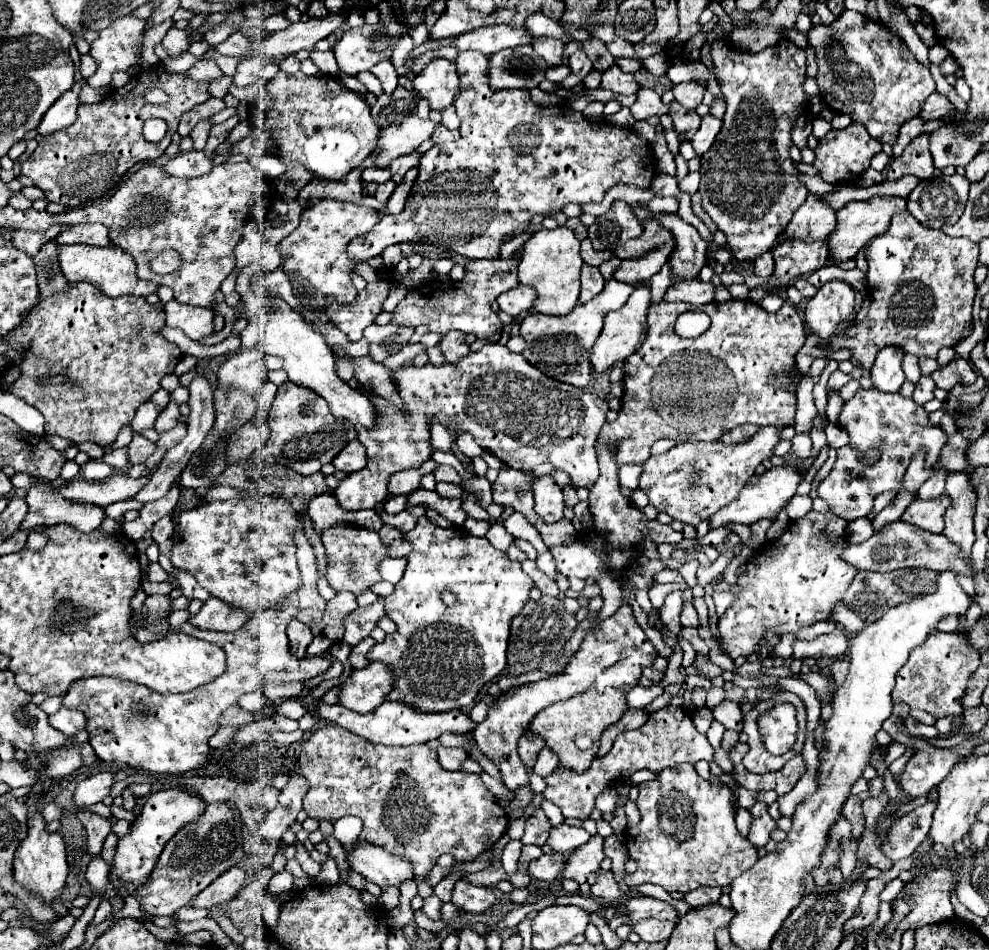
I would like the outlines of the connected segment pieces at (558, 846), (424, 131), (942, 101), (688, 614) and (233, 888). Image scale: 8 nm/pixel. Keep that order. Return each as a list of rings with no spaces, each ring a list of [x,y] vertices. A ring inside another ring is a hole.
[[[563,822],[561,826],[551,828],[547,844],[549,844],[555,852],[567,854],[567,852],[571,852],[571,850],[579,848],[581,844],[585,844],[589,838],[591,838],[591,836],[587,834],[587,830],[585,830],[585,828]]]
[[[413,114],[413,116],[407,116],[403,120],[403,124],[381,130],[379,142],[377,142],[377,148],[381,148],[381,152],[375,158],[375,166],[387,168],[391,164],[391,160],[413,152],[417,146],[421,146],[425,140],[429,140],[433,136],[433,130],[437,126],[439,126],[439,122],[435,122],[431,118],[423,120],[417,114]]]
[[[933,92],[931,98],[927,100],[927,104],[923,104],[919,116],[925,118],[925,120],[935,120],[935,118],[943,118],[943,116],[955,116],[955,112],[957,110],[947,96]]]
[[[683,602],[683,610],[681,610],[681,624],[683,626],[697,626],[699,618],[697,618],[697,610],[693,606],[693,602]]]
[[[231,868],[229,872],[223,872],[217,880],[213,880],[213,884],[209,884],[209,888],[205,888],[205,892],[201,892],[201,896],[197,896],[197,900],[193,900],[193,904],[189,904],[191,908],[211,908],[219,902],[231,900],[237,890],[243,886],[245,880],[245,872],[241,868]]]

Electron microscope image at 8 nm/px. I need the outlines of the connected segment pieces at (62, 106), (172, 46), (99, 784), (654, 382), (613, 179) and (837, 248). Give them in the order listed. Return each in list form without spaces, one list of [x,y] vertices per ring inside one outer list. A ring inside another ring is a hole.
[[[75,84],[69,92],[65,92],[65,96],[61,96],[61,100],[57,100],[57,104],[53,104],[49,112],[45,112],[37,132],[47,136],[63,128],[69,128],[77,120],[77,108],[81,106],[79,92],[81,92],[81,84]]]
[[[171,28],[167,32],[167,36],[163,38],[163,46],[169,52],[169,56],[177,56],[183,50],[189,48],[189,40],[187,40],[187,30],[179,30],[179,28]]]
[[[99,772],[95,776],[85,778],[75,788],[75,796],[73,796],[75,808],[83,812],[83,810],[89,810],[89,806],[103,802],[103,798],[111,794],[113,784],[115,784],[115,778],[109,772]]]
[[[727,300],[709,302],[697,306],[711,318],[711,326],[695,340],[681,338],[675,334],[673,324],[679,312],[693,310],[693,304],[685,302],[659,302],[651,304],[647,314],[647,336],[641,348],[623,362],[623,398],[619,418],[601,428],[597,442],[613,446],[615,462],[643,464],[651,454],[651,446],[661,438],[673,438],[679,442],[709,440],[715,442],[721,434],[741,424],[755,426],[793,426],[795,424],[795,392],[775,388],[773,378],[779,372],[795,368],[795,354],[805,344],[807,332],[801,316],[791,304],[783,304],[781,310],[765,312],[757,302],[751,300]]]
[[[459,52],[455,64],[461,78],[461,92],[455,98],[457,116],[461,118],[461,138],[457,142],[433,146],[421,156],[419,176],[403,212],[397,216],[383,216],[371,232],[355,238],[349,244],[347,252],[355,262],[373,258],[387,246],[401,242],[443,246],[469,260],[499,258],[499,246],[503,238],[515,230],[525,228],[535,214],[547,216],[561,212],[569,202],[601,202],[607,190],[615,184],[635,184],[639,188],[651,186],[655,166],[647,156],[649,146],[645,140],[637,138],[631,128],[607,122],[593,124],[567,104],[539,106],[525,90],[489,88],[489,58],[481,52]]]
[[[875,196],[875,198],[865,200],[865,202],[849,202],[845,208],[837,210],[837,226],[835,226],[833,234],[827,240],[831,256],[837,262],[855,258],[855,254],[861,248],[865,248],[871,238],[883,234],[889,228],[891,218],[895,214],[901,214],[905,210],[907,210],[905,208],[905,198],[899,198],[899,196]]]

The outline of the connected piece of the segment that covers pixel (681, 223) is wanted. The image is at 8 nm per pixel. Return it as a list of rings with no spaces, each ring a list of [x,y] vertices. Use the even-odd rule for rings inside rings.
[[[637,204],[631,206],[633,214],[637,220],[655,220],[675,236],[675,250],[669,258],[669,264],[673,272],[677,272],[677,280],[691,280],[703,264],[693,264],[693,262],[705,262],[707,254],[707,242],[701,238],[697,228],[687,224],[679,214],[665,214],[665,212],[649,212]]]

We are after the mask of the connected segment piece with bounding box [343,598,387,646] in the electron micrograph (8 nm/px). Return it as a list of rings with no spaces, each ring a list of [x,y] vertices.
[[[379,598],[375,604],[367,606],[367,608],[357,608],[345,620],[343,642],[349,644],[349,646],[359,644],[363,638],[367,638],[377,628],[377,622],[383,616],[387,616],[387,612],[385,612],[385,600],[383,598]]]

